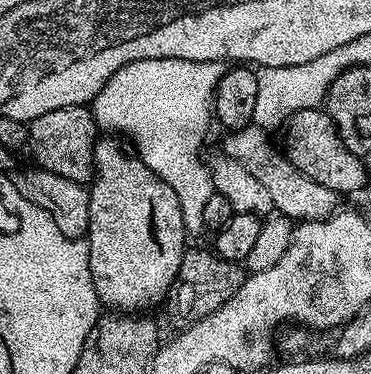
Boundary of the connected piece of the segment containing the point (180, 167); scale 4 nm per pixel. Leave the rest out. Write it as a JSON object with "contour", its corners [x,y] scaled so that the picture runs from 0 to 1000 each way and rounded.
{"contour":[[[394,155],[350,166],[296,206],[286,230],[264,241],[243,281],[261,345],[294,342],[302,350],[294,356],[321,358],[326,366],[348,364],[358,385],[353,393],[377,430],[404,455],[415,455],[415,465],[426,465],[426,476],[437,476],[437,487],[447,487],[458,508],[469,508],[469,519],[480,519],[496,618],[509,634],[553,618],[544,570],[553,567],[555,540],[577,513],[571,463],[555,428],[550,439],[547,422],[539,420],[536,396],[561,353],[561,329],[574,329],[571,267],[582,257],[582,230],[606,187],[606,174],[590,160],[523,166],[491,155]]]}

